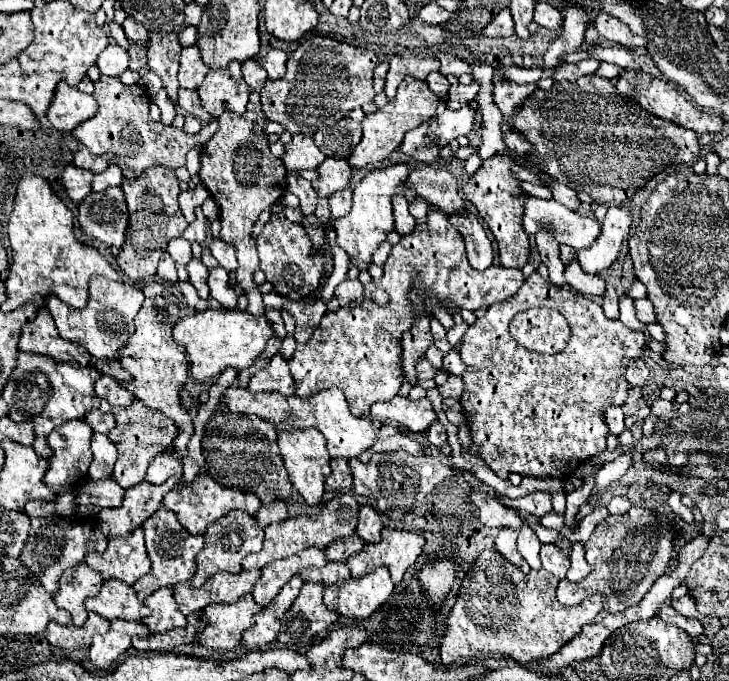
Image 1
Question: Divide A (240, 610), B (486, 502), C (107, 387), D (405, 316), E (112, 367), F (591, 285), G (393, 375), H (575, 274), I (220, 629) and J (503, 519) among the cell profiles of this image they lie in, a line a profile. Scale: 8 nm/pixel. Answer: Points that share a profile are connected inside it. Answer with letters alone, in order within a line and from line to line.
A I
B J
C
D G
E
F H

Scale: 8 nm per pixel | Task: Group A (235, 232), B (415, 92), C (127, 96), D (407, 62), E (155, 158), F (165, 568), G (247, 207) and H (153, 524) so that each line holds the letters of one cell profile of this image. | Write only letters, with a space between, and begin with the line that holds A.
A G
B
C E
D
F H

